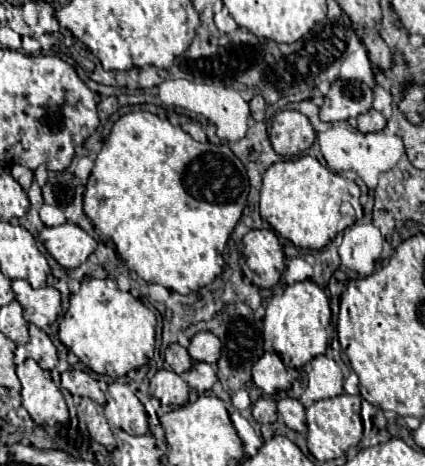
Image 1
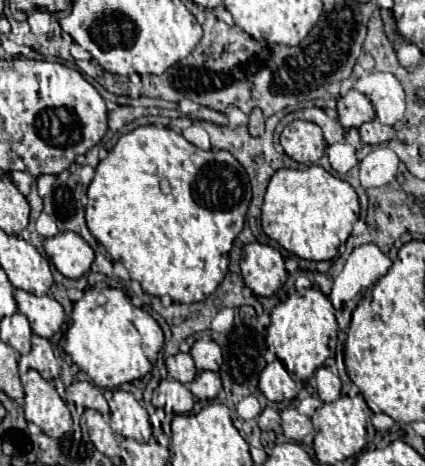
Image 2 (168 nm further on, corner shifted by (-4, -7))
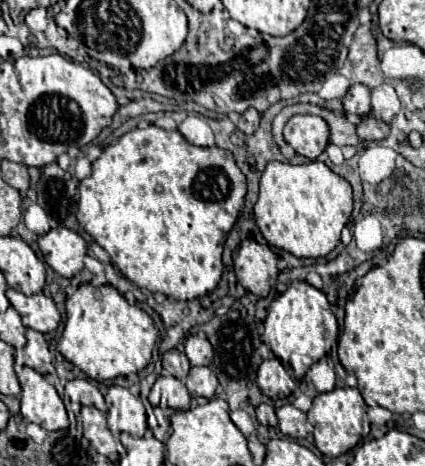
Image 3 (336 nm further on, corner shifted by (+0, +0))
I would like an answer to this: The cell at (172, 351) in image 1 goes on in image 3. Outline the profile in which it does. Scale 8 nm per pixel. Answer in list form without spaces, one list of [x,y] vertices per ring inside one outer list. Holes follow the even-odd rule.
[[[168,350],[168,352],[164,352],[164,356],[162,356],[162,366],[164,366],[164,370],[166,370],[168,374],[172,374],[172,376],[178,378],[178,380],[184,380],[184,378],[186,378],[186,372],[190,370],[188,358],[186,358],[182,352],[178,352],[178,350]]]

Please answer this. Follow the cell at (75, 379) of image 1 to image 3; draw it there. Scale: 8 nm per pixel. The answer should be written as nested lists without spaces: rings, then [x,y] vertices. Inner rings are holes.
[[[72,380],[66,384],[66,394],[72,402],[80,402],[82,406],[96,406],[98,410],[106,412],[106,402],[102,392],[90,380]]]

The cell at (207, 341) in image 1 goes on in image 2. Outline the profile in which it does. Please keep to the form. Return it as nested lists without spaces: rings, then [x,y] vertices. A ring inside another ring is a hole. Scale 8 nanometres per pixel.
[[[196,341],[192,345],[192,351],[190,351],[196,367],[202,371],[202,369],[208,369],[208,371],[218,371],[220,365],[222,365],[222,349],[218,343],[214,341]]]

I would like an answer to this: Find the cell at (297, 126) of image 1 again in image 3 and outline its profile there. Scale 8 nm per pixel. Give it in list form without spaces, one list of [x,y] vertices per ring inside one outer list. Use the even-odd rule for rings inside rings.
[[[294,116],[284,126],[284,140],[300,154],[316,160],[328,146],[328,124],[320,116]]]

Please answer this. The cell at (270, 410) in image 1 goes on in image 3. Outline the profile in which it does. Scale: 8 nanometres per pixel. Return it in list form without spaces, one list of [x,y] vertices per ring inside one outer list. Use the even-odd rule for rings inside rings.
[[[260,404],[256,408],[256,418],[264,426],[274,426],[274,428],[278,426],[278,420],[276,420],[276,414],[274,414],[274,406],[270,406],[270,404]]]

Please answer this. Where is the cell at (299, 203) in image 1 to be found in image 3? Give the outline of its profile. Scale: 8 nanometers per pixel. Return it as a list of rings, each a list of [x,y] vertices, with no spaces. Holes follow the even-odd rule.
[[[270,162],[260,178],[254,220],[268,244],[298,258],[326,256],[340,242],[340,232],[352,214],[352,188],[324,162]]]

